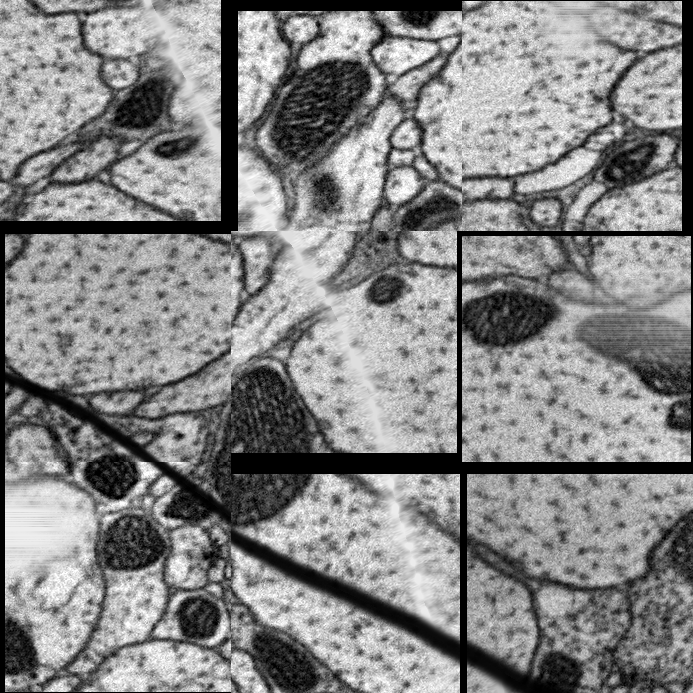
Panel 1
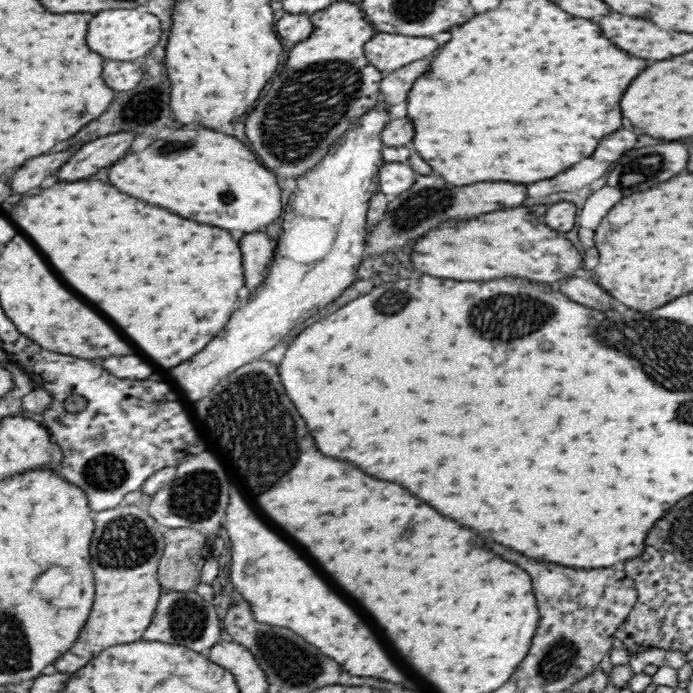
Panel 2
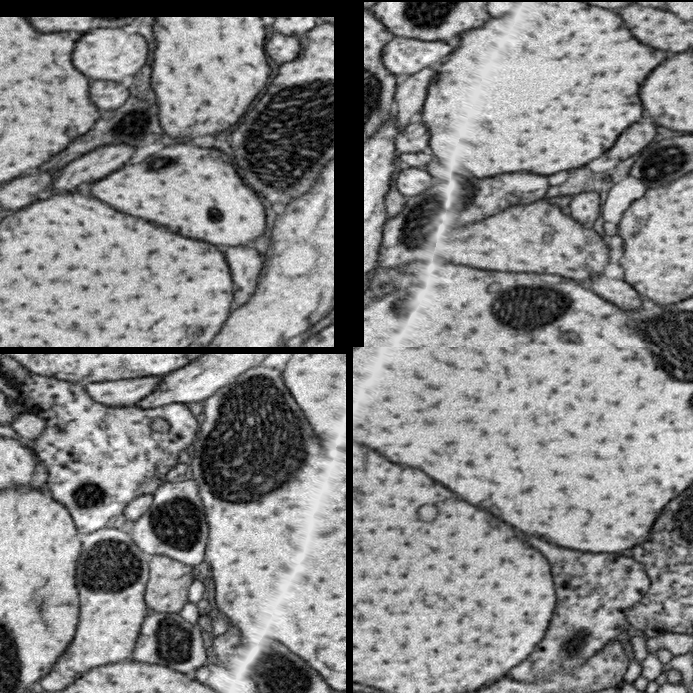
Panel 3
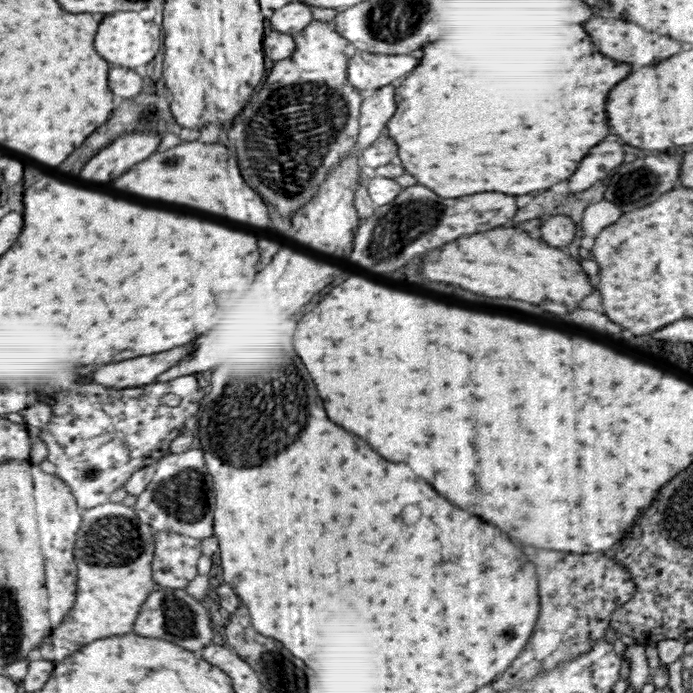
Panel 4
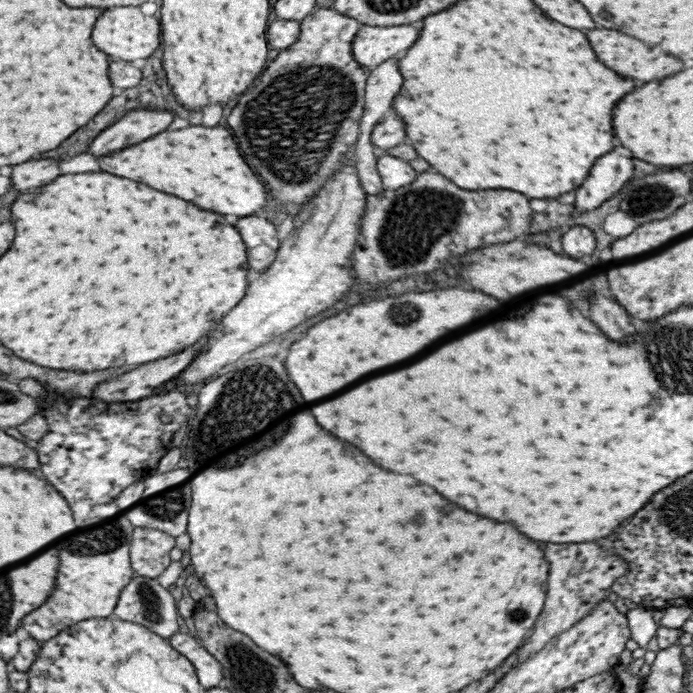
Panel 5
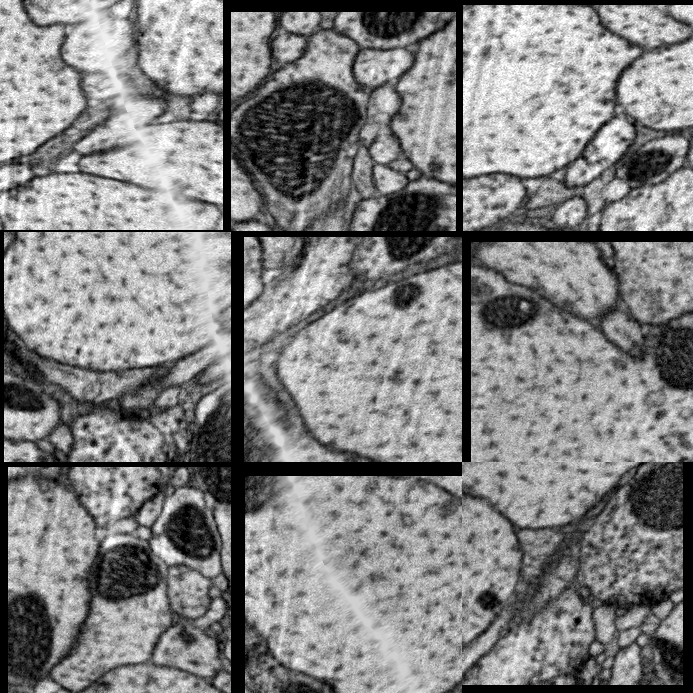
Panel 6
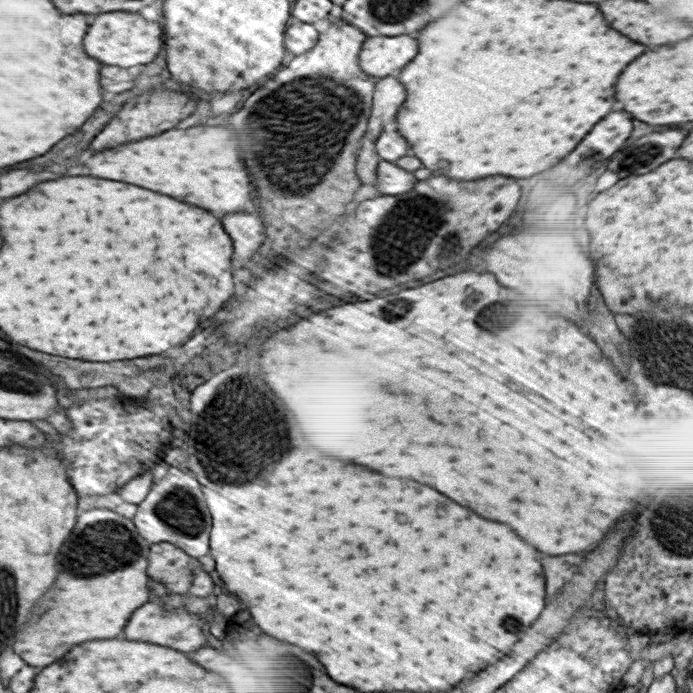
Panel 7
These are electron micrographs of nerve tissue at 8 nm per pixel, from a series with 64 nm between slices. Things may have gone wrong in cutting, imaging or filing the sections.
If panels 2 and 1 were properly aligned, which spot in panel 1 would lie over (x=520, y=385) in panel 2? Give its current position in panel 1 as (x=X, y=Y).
(x=514, y=387)

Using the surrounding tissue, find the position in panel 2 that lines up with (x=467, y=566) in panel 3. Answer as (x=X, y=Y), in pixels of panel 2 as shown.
(x=444, y=586)

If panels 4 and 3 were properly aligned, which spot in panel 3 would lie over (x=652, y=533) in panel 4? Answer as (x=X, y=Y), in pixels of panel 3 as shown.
(x=659, y=536)

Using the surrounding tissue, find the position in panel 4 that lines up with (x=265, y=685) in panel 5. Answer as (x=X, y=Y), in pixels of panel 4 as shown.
(x=297, y=692)

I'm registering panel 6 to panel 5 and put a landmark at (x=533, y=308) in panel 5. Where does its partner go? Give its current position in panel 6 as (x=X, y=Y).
(x=543, y=317)

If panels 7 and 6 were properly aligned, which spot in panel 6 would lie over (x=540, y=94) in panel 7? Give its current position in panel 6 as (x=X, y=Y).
(x=540, y=97)

